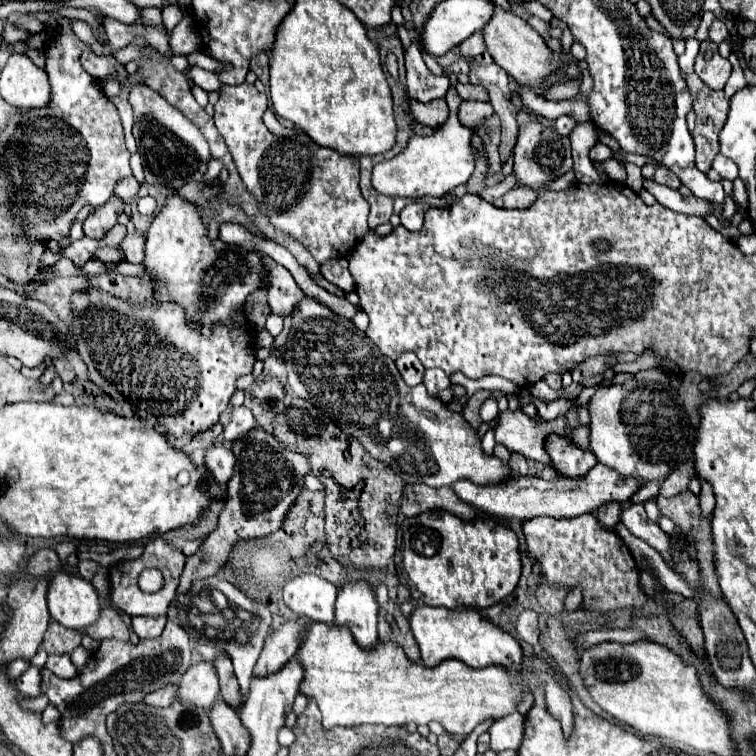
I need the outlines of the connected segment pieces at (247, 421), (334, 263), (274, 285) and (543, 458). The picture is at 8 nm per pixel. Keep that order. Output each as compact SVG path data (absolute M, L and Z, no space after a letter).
M246 406L232 408L230 422L224 426L224 438L228 442L232 442L238 436L244 436L246 432L250 432L250 428L256 428L256 420L254 420L252 412Z
M332 258L332 260L324 262L324 264L320 264L320 272L322 272L322 276L328 282L332 282L334 286L338 286L340 290L344 290L344 292L354 290L354 280L350 276L348 260L346 258L336 258L336 260Z
M259 252L262 261L268 268L268 304L272 308L272 314L266 320L266 330L276 338L282 332L284 316L292 314L292 308L298 300L306 298L306 294L298 288L292 274L274 262L268 254Z
M522 410L500 412L496 426L496 442L504 444L510 452L518 452L530 460L552 464L546 452L546 440L556 432L556 422L546 422L540 416L528 416Z

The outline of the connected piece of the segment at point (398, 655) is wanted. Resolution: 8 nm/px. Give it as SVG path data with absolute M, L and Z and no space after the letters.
M312 622L298 648L298 658L306 670L306 676L300 684L300 692L304 692L308 698L316 698L318 708L322 712L324 728L358 724L428 724L436 720L446 728L446 732L454 736L466 736L486 718L502 718L516 712L516 702L520 700L520 694L528 690L526 670L522 670L520 674L510 674L500 666L474 670L454 658L442 660L440 664L430 668L422 662L412 662L396 642L378 640L374 648L362 648L354 640L350 630L340 628L336 624Z

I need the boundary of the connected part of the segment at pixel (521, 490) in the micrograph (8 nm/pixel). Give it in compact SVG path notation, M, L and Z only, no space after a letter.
M598 463L594 468L588 470L584 476L578 478L566 478L558 476L558 480L542 480L536 476L512 476L500 484L486 484L478 486L470 480L458 480L458 484L452 486L452 490L468 504L476 506L488 516L494 518L522 518L522 520L532 520L536 516L552 516L552 518L570 518L570 516L580 516L584 512L594 512L596 508L608 504L608 502L618 502L624 504L636 494L640 488L640 482L622 476L612 468L606 468L604 464Z

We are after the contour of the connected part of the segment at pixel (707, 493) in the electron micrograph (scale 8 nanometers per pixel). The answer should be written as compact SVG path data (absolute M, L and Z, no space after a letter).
M702 482L702 494L700 494L700 504L702 504L702 514L704 516L712 516L712 510L714 510L714 492L712 492L712 486Z

